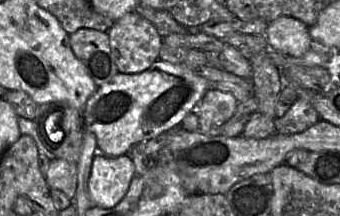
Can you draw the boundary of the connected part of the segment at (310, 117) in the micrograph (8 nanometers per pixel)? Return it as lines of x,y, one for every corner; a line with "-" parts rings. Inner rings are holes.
299,97
282,118
276,120
276,132
292,135
305,131
320,121
319,113
311,103

